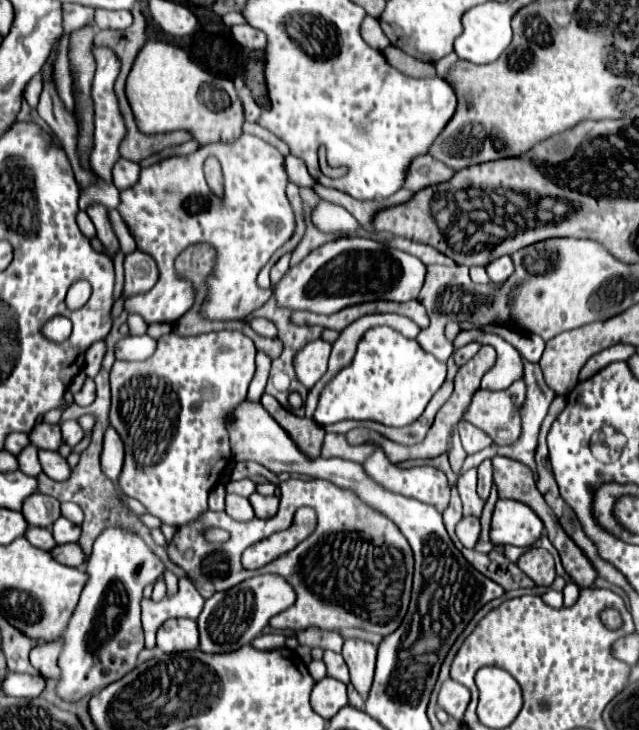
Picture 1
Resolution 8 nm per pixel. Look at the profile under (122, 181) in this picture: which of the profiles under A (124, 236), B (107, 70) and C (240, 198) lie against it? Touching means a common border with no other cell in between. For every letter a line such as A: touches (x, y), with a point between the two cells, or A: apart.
A: apart
B: touches (112, 170)
C: touches (135, 183)

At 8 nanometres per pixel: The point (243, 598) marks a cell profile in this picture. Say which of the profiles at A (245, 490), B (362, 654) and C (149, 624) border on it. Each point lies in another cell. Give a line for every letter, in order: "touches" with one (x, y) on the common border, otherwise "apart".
A: apart
B: apart
C: touches (201, 611)

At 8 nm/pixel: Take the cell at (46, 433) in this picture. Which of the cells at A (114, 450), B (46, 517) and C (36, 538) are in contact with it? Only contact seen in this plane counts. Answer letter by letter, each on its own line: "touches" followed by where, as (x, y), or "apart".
A: apart
B: apart
C: apart

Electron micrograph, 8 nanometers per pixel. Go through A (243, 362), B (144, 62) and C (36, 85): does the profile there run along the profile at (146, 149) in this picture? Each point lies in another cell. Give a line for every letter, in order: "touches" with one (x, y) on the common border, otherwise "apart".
A: apart
B: touches (171, 132)
C: apart

